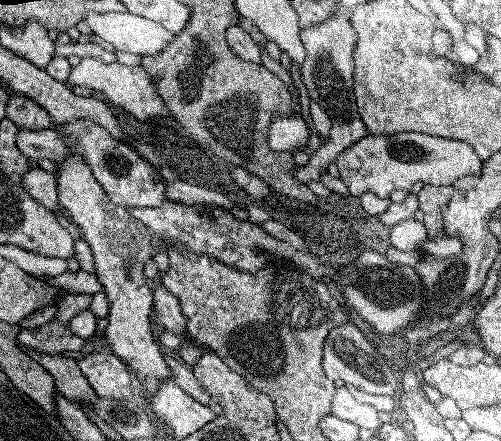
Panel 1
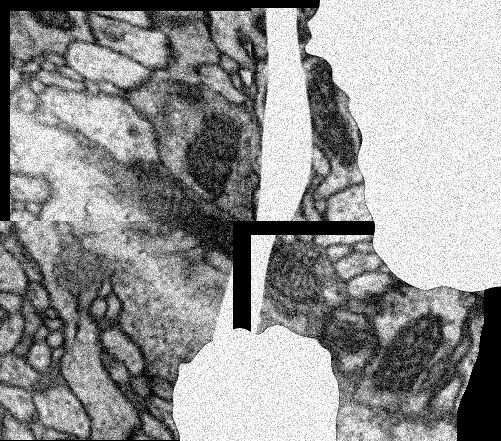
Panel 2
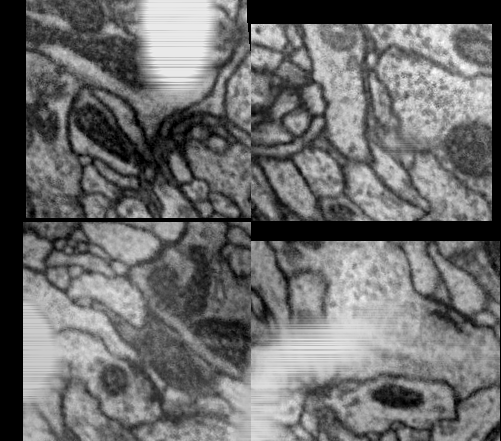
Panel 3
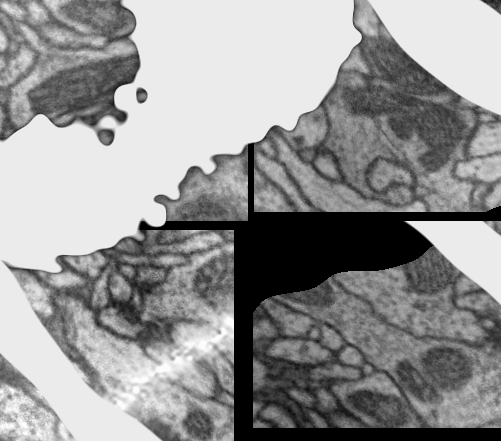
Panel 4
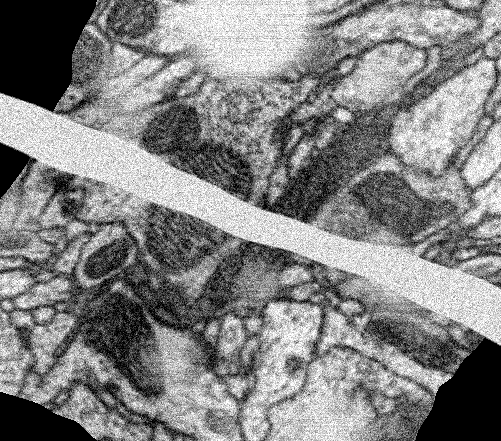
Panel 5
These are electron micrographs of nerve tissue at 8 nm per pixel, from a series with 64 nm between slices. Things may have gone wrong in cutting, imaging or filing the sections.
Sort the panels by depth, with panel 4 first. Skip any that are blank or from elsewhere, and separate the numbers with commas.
4, 3, 1, 2, 5

